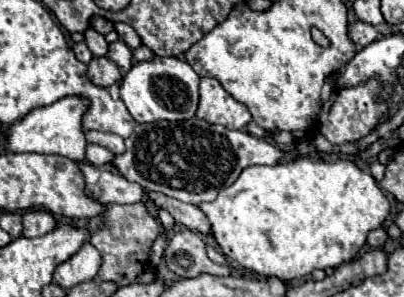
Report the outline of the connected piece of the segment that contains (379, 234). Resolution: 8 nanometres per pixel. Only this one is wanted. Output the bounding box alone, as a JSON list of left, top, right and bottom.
[367,226,387,248]

